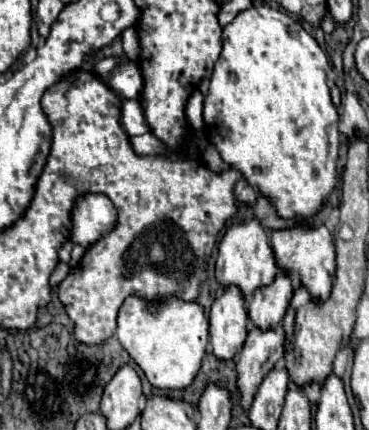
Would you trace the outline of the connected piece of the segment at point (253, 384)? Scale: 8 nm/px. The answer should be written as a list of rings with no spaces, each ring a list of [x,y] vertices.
[[[255,327],[249,329],[247,341],[239,357],[235,357],[237,389],[241,393],[239,405],[245,413],[249,411],[253,397],[265,375],[277,365],[279,359],[283,359],[283,341],[285,335],[281,333],[281,329],[273,329],[267,333]]]

